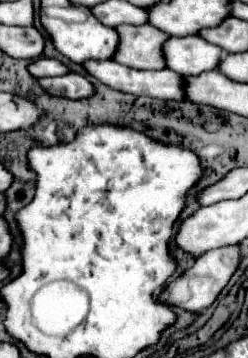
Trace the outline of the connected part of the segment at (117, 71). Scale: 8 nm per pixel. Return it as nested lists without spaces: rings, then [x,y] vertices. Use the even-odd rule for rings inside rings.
[[[86,60],[82,62],[82,66],[90,76],[120,92],[128,92],[134,96],[150,96],[160,100],[184,98],[182,76],[174,74],[172,70],[142,72],[126,68],[114,60]]]

